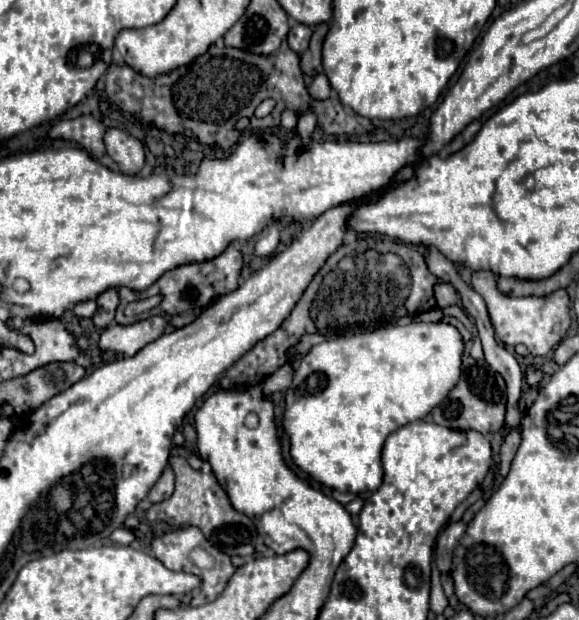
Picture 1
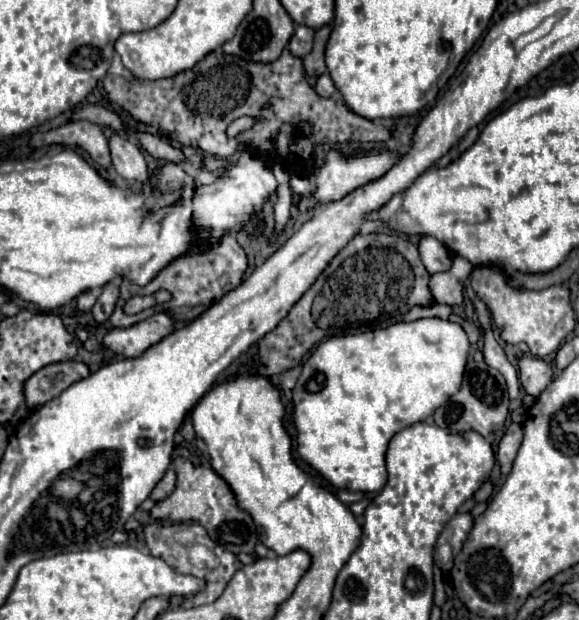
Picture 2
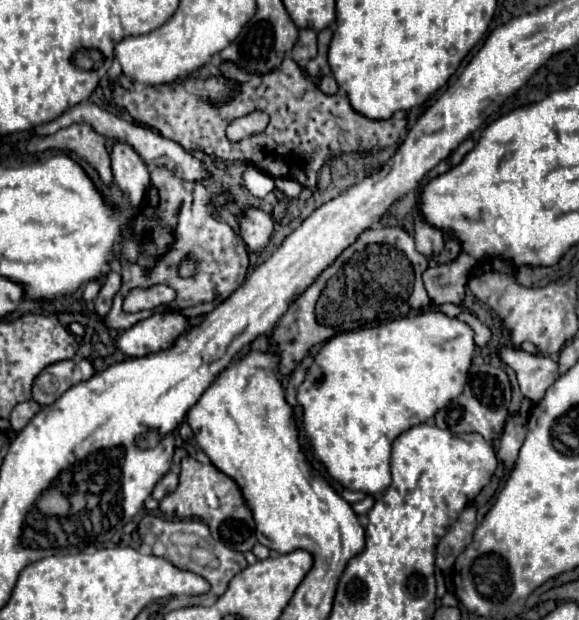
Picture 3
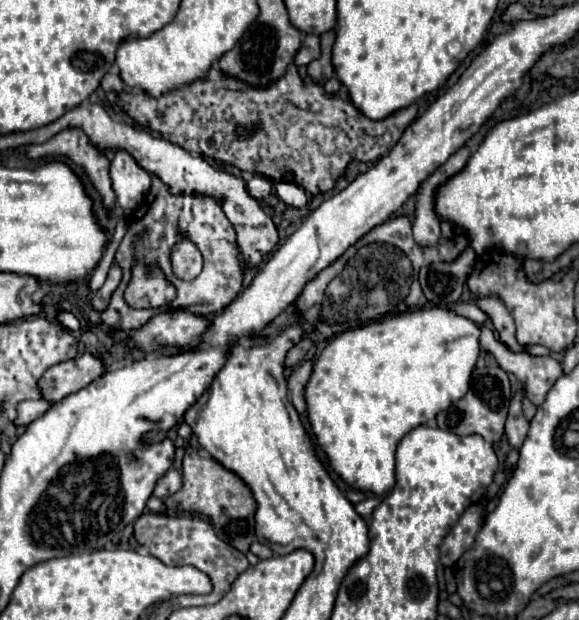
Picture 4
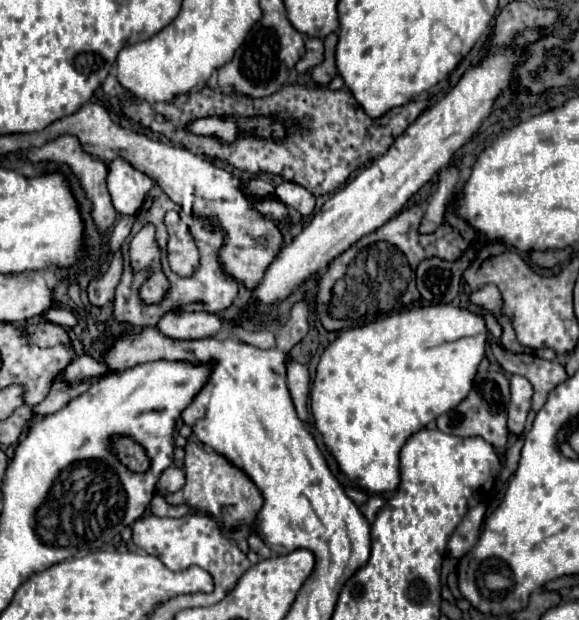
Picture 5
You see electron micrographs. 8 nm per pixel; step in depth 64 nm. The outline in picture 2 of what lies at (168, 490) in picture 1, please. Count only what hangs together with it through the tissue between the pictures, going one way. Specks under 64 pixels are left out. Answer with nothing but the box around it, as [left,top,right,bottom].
[150,468,176,502]

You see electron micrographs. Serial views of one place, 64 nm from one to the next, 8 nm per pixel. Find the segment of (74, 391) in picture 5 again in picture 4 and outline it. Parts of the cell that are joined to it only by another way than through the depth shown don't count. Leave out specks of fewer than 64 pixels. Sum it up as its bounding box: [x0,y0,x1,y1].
[16,400,50,426]

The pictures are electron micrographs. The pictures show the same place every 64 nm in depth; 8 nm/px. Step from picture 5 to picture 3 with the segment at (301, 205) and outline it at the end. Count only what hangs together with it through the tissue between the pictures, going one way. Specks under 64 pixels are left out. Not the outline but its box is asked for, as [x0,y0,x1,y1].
[276,180,302,198]

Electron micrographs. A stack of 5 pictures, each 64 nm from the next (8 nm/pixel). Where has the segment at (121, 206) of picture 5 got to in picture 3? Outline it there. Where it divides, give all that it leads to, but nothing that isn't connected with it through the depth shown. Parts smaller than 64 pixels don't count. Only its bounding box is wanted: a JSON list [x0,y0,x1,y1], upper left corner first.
[110,142,150,206]

